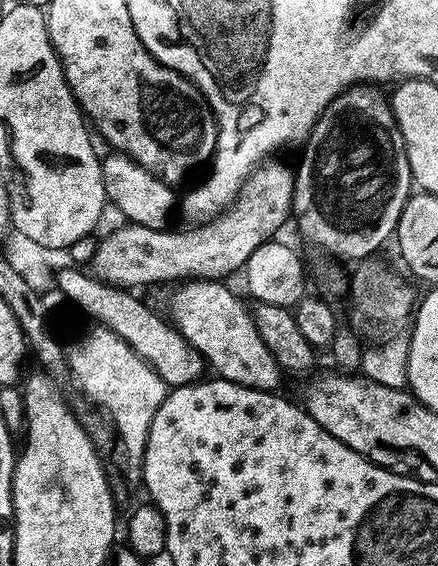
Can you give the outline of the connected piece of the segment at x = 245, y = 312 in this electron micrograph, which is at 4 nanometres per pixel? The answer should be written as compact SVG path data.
M189 279L172 296L175 327L222 380L257 388L259 392L279 389L282 369L270 354L250 308L220 280Z

